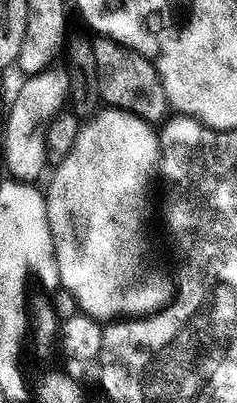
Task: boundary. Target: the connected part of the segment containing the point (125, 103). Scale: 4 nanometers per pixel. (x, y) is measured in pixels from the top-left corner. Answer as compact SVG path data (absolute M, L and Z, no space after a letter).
M97 37L92 40L92 44L95 53L95 73L101 71L101 80L97 82L96 94L100 95L101 92L105 91L105 94L99 97L100 102L107 105L109 100L113 99L113 102L108 106L116 107L121 103L118 107L120 111L126 111L128 107L133 107L133 110L131 110L133 115L141 111L138 117L144 119L146 115L153 115L149 123L153 125L160 124L167 115L161 110L161 107L164 107L168 112L170 105L167 97L161 99L163 85L157 87L160 83L159 73L153 67L153 62L113 39Z

